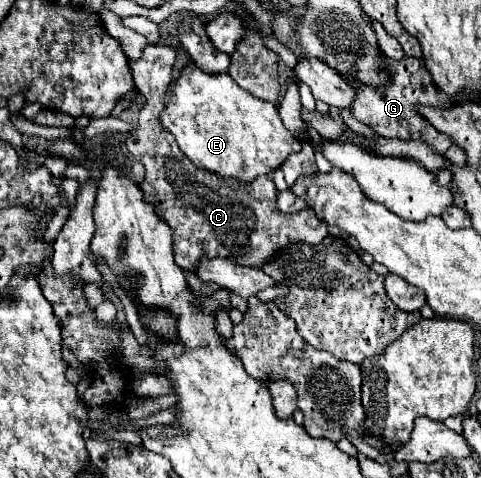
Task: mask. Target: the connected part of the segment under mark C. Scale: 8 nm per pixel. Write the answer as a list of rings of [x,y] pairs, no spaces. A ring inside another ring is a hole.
[[[149,44],[141,60],[131,64],[133,80],[145,98],[145,106],[139,112],[137,128],[129,134],[125,144],[135,160],[145,166],[145,180],[141,184],[145,200],[157,206],[157,214],[173,230],[175,264],[193,276],[197,276],[195,266],[199,266],[201,256],[231,258],[237,264],[261,270],[289,244],[319,244],[327,236],[327,224],[323,224],[311,208],[297,214],[279,212],[279,208],[275,208],[277,188],[271,176],[259,176],[259,180],[251,184],[239,184],[239,180],[223,180],[223,176],[215,176],[215,172],[197,168],[183,156],[177,140],[165,132],[159,122],[173,62],[173,46]]]

